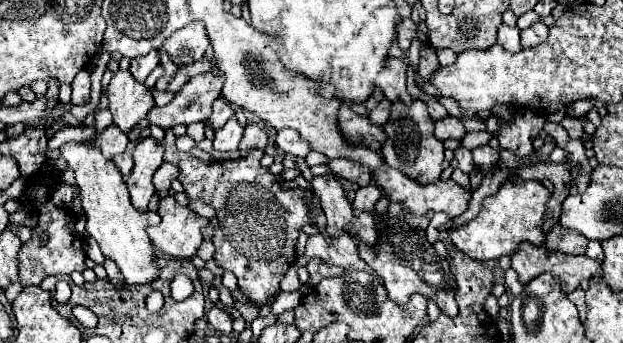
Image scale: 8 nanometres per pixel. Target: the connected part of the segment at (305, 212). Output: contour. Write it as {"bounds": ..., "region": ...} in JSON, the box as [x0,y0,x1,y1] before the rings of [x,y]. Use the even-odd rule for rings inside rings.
{"bounds":[161,132,311,304],"region":[[[167,132],[161,144],[165,146],[163,160],[173,162],[179,168],[179,180],[185,186],[185,194],[189,198],[201,198],[217,210],[219,226],[213,236],[217,266],[231,270],[237,276],[241,292],[253,302],[263,304],[279,290],[281,278],[297,260],[295,244],[299,230],[305,224],[311,224],[311,192],[303,188],[285,188],[285,192],[277,192],[279,188],[273,188],[277,176],[259,164],[263,150],[251,150],[247,158],[239,160],[205,164],[195,160],[189,152],[179,152],[175,148],[173,132]]]}

